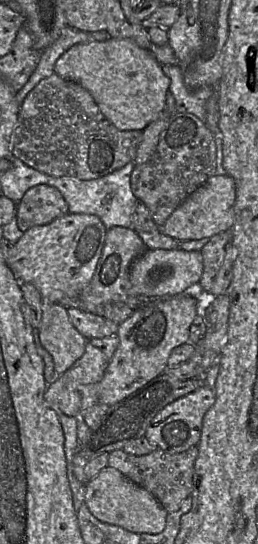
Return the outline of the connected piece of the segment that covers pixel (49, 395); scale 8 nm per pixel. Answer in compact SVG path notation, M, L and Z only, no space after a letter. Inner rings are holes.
M90 341L85 344L84 354L63 374L48 384L45 401L67 416L81 415L81 392L86 385L102 380L109 359Z

